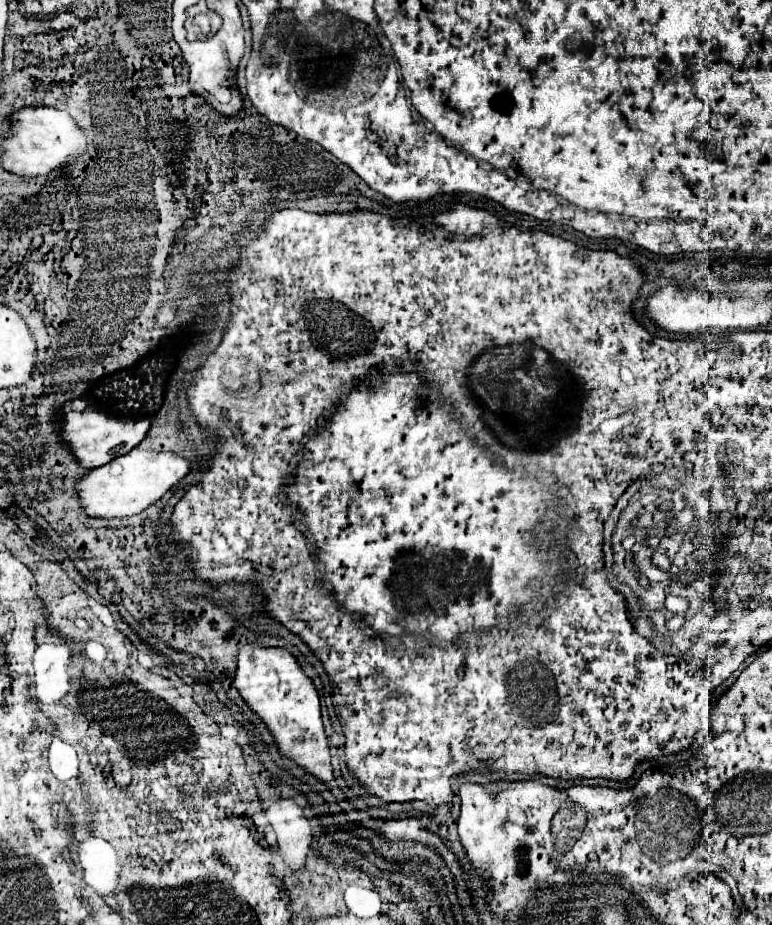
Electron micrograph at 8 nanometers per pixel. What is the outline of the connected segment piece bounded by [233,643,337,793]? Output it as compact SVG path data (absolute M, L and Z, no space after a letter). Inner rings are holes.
M245 643L239 649L239 663L233 685L239 689L247 705L265 721L281 753L291 757L295 763L299 763L303 769L307 769L321 781L325 781L329 789L335 793L337 781L331 771L329 743L321 723L319 693L313 681L305 675L295 655L291 655L283 647L269 649L257 643Z

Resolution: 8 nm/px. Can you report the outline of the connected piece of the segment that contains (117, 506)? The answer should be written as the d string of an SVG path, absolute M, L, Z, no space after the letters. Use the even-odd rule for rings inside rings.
M133 449L109 461L105 467L89 471L77 485L81 505L91 517L129 517L145 511L159 501L173 485L191 471L189 461L175 451L141 451Z

